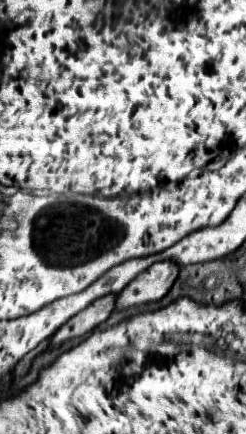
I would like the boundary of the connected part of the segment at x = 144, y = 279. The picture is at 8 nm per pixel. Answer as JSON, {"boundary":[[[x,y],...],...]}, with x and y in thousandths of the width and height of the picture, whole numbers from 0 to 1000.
{"boundary":[[[642,601],[634,611],[610,611],[545,647],[528,647],[512,666],[480,675],[472,712],[650,694],[707,657],[724,629],[732,629],[732,615],[707,611],[707,601]]]}

